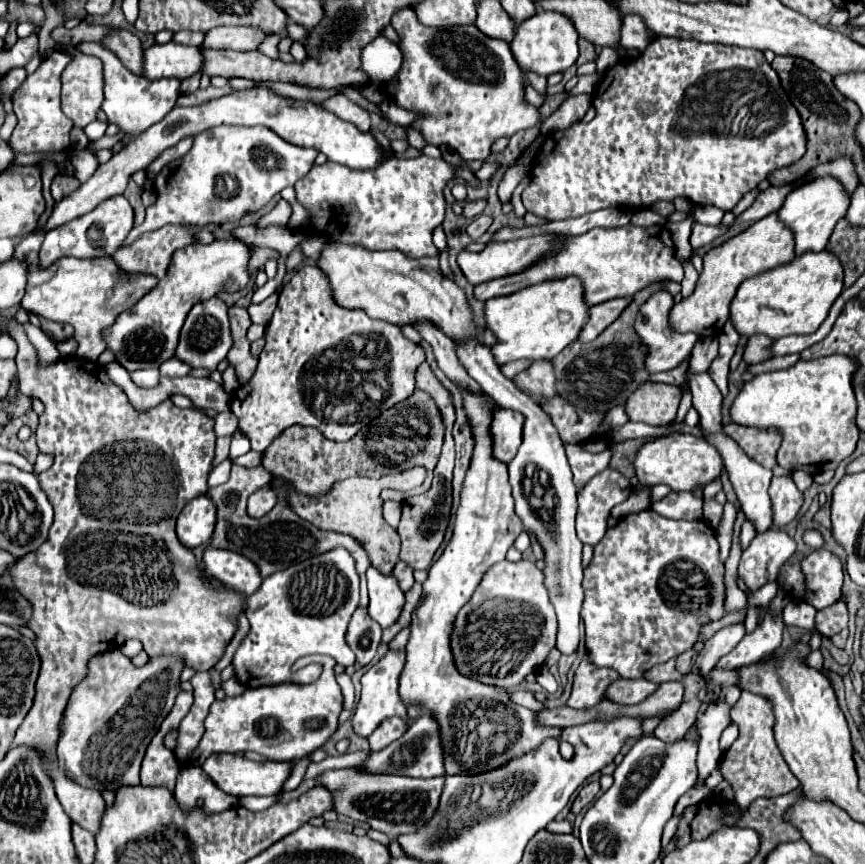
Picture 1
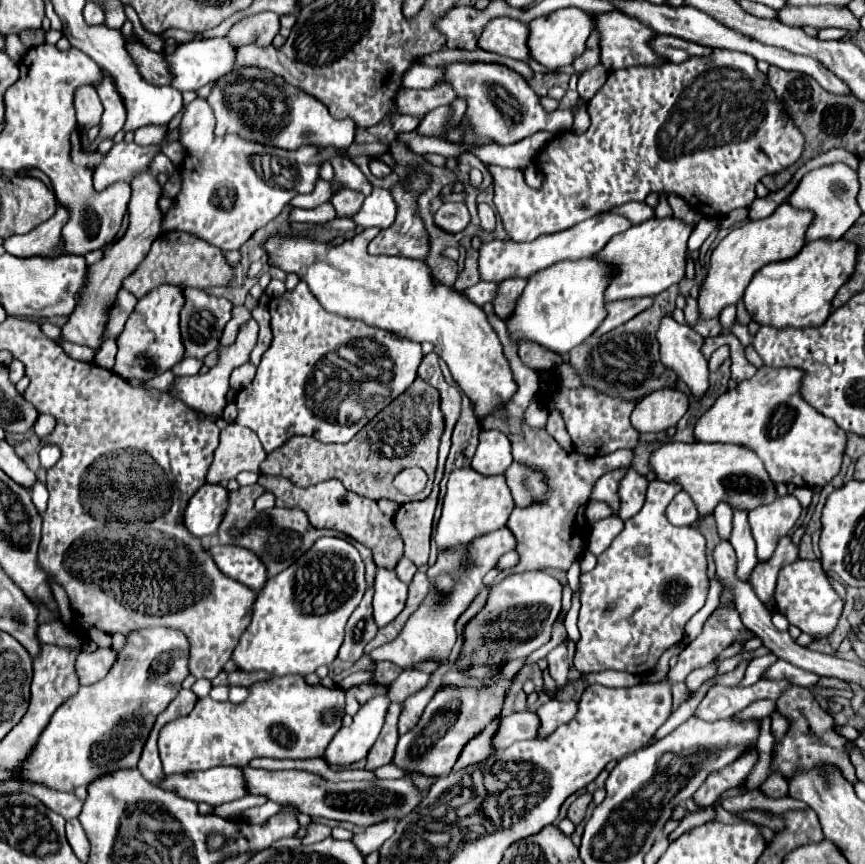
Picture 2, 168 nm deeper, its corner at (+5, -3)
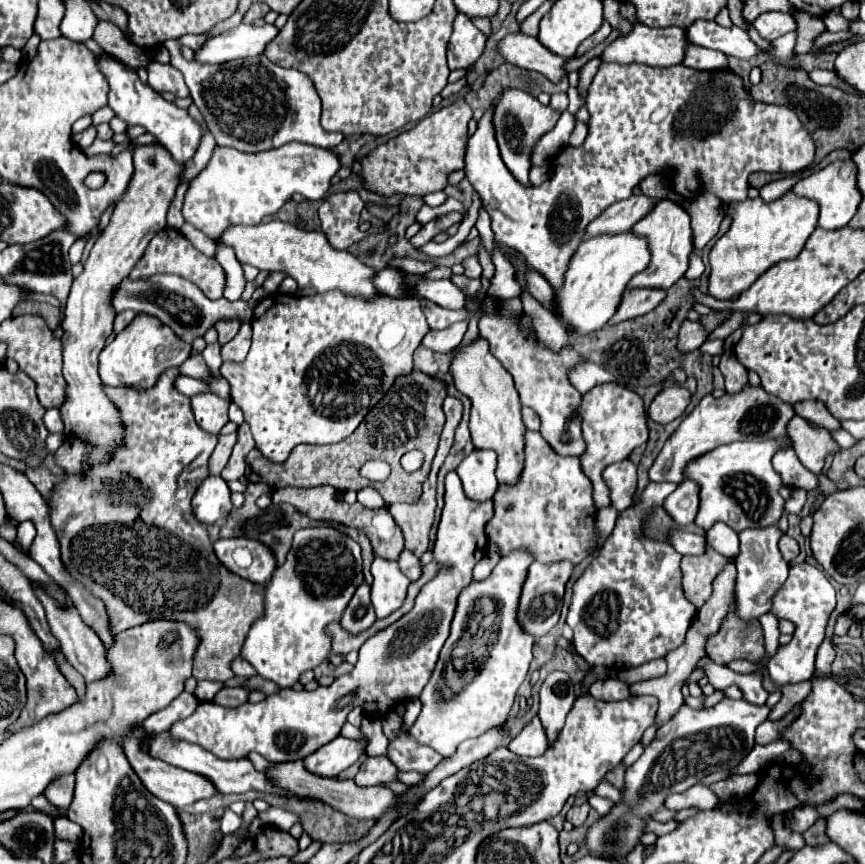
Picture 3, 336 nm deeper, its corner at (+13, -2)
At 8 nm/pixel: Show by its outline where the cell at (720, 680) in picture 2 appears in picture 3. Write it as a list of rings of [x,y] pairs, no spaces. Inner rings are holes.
[[[782,535],[782,539],[780,539],[780,553],[782,553],[782,557],[786,561],[792,561],[798,555],[798,543],[792,537]]]

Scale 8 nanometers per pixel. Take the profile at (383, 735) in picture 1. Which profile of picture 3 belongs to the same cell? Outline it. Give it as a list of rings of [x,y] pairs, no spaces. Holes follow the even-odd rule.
[[[386,755],[366,757],[354,781],[358,785],[380,785],[386,781],[396,781],[396,767]]]

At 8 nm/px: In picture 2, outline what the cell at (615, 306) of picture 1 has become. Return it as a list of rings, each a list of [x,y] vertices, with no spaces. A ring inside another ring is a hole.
[[[632,298],[632,300],[616,300],[616,302],[608,302],[608,316],[602,322],[602,326],[594,332],[594,336],[602,336],[622,324],[626,324],[628,320],[632,320],[636,314],[644,312],[646,308],[652,306],[654,298]]]

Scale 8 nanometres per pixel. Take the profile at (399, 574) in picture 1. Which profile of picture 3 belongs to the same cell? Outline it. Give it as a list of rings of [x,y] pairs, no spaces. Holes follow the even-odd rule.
[[[402,551],[400,553],[400,559],[398,559],[398,565],[402,569],[402,573],[410,579],[410,581],[416,581],[422,573],[422,567],[420,567],[420,559],[416,555],[412,555],[410,551]]]

